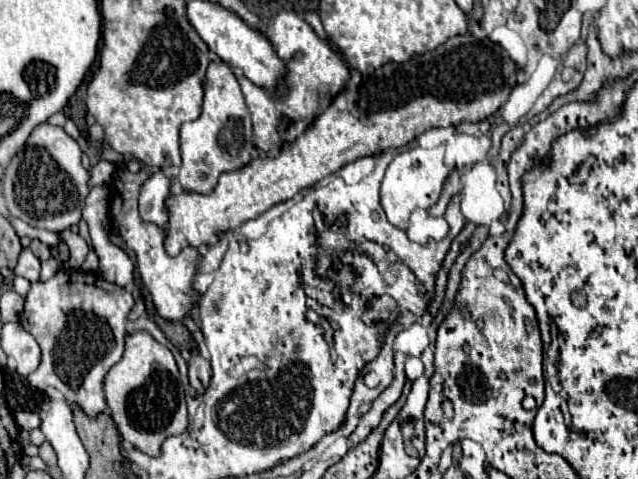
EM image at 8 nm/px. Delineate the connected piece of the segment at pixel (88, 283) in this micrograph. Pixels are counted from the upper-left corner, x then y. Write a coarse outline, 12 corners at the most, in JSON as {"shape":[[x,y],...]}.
{"shape":[[97,272],[33,282],[27,376],[87,416],[123,356],[131,292]]}

